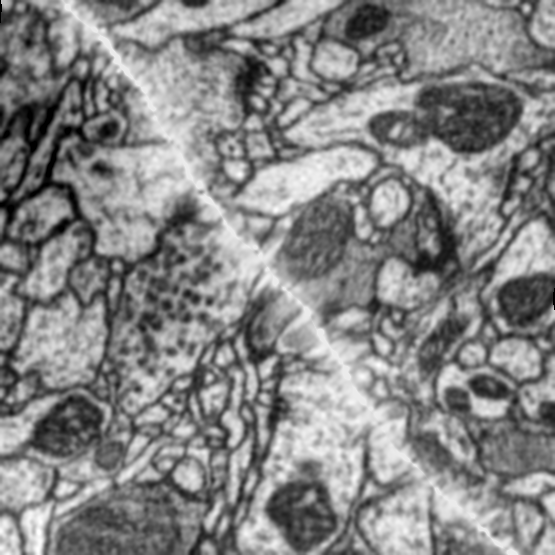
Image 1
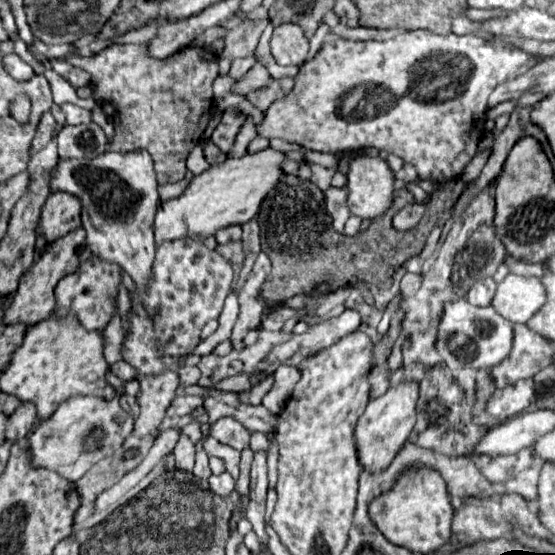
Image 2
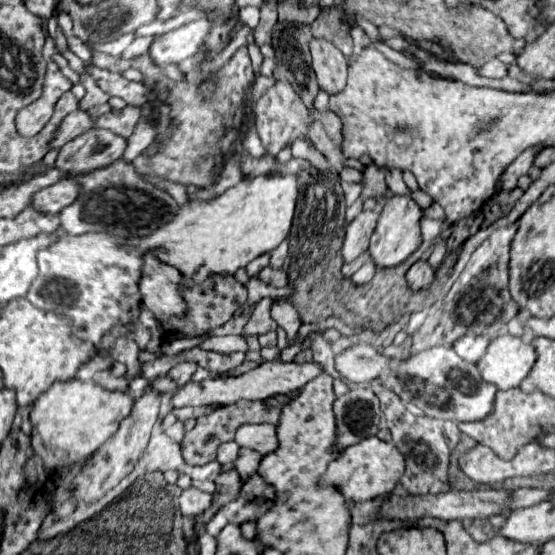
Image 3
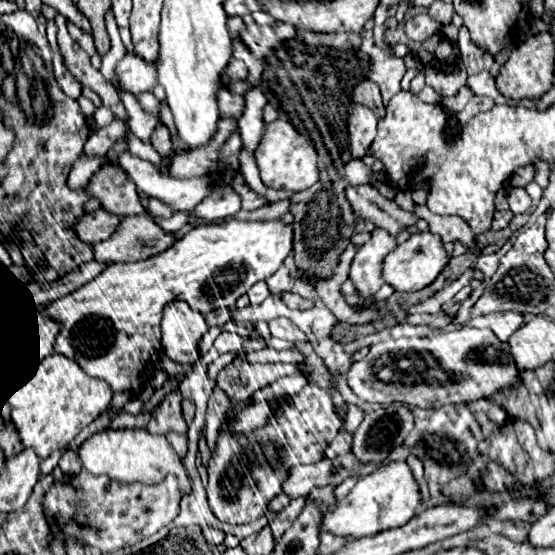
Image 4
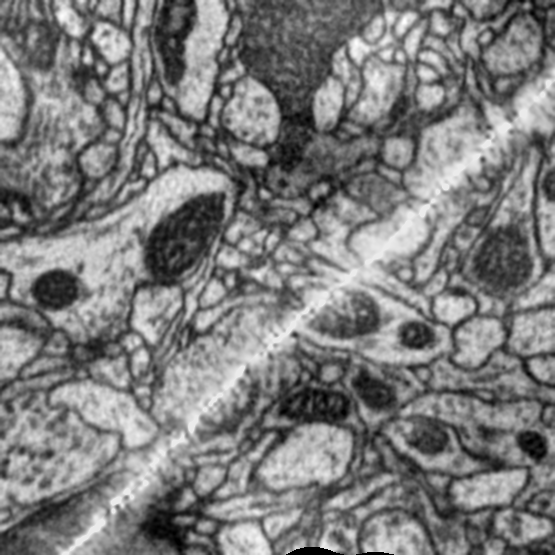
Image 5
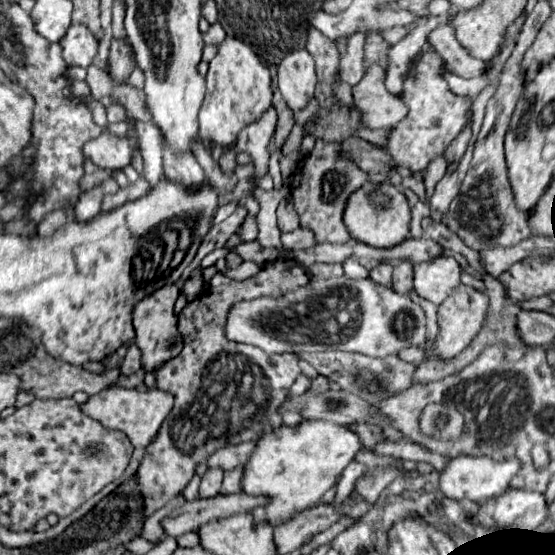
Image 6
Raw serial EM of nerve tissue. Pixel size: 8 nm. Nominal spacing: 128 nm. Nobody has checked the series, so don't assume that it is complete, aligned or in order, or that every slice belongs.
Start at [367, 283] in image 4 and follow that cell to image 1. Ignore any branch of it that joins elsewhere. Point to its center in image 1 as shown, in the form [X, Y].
[363, 229]

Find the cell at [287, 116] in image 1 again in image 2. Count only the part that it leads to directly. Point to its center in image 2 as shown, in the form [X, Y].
[247, 133]

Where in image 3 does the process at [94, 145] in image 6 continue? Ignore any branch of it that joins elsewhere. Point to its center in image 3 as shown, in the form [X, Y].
[50, 200]

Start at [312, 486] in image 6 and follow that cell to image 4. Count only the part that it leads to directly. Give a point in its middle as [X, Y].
[384, 500]

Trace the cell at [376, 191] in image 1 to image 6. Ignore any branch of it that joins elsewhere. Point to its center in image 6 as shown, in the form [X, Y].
[379, 215]

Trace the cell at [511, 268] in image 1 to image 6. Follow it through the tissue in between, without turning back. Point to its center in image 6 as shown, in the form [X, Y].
[551, 106]

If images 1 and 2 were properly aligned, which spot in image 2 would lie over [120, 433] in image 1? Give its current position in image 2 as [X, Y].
[139, 431]

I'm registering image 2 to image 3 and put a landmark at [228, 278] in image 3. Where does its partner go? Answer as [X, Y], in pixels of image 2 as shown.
[204, 264]

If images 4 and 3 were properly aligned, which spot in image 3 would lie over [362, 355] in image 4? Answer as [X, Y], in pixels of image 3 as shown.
[336, 340]

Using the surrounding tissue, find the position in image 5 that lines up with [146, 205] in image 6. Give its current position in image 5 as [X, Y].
[150, 206]

